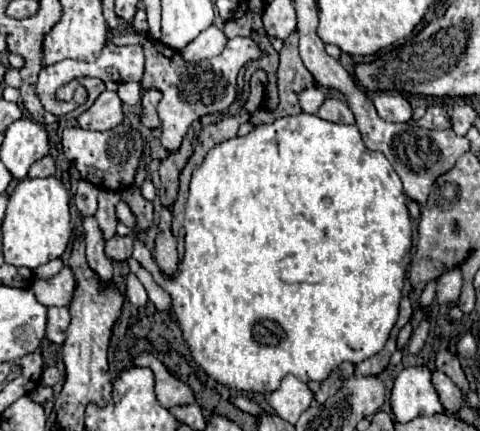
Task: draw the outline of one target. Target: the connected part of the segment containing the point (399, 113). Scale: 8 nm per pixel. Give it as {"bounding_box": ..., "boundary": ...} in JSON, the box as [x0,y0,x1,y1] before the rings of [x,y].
{"bounding_box":[374,92,412,122],"boundary":[[[378,92],[374,94],[374,106],[380,118],[386,122],[408,122],[412,118],[412,108],[404,96],[398,92]]]}

